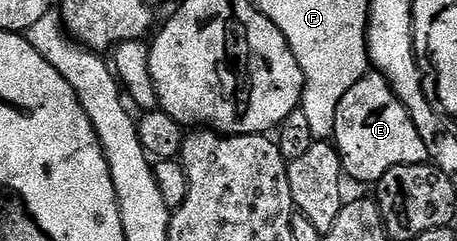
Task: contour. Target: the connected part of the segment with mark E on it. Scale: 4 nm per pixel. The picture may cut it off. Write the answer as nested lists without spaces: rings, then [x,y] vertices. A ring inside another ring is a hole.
[[[367,71],[364,76],[340,99],[340,107],[336,111],[336,127],[332,144],[342,156],[342,171],[347,178],[354,181],[370,181],[377,183],[392,167],[401,165],[424,165],[430,161],[428,147],[424,147],[424,139],[420,139],[420,131],[412,119],[412,115],[404,107],[401,99],[394,94],[394,89],[388,83],[384,74],[377,71]]]

